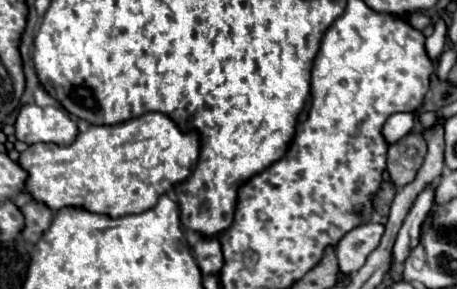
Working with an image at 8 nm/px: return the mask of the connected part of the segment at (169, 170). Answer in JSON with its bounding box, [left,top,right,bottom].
[18,113,198,217]

